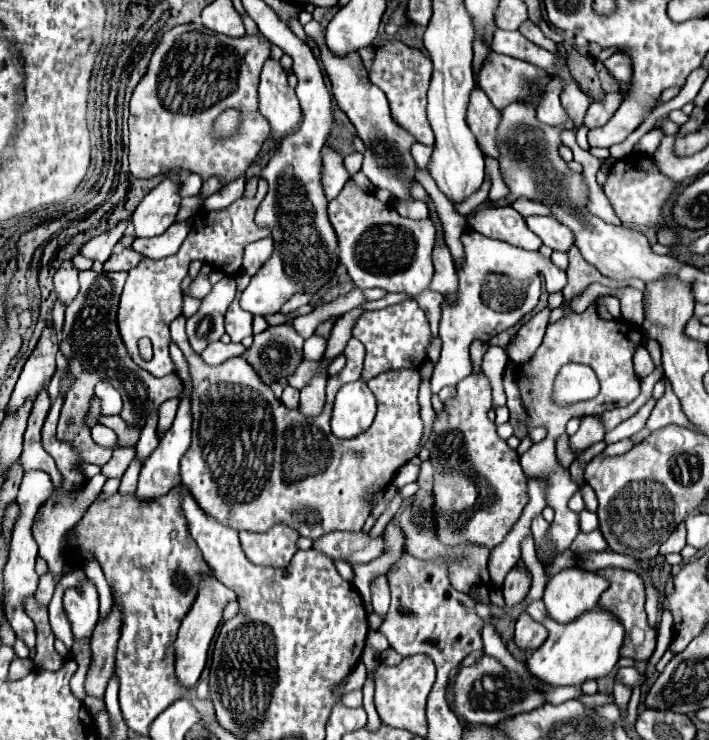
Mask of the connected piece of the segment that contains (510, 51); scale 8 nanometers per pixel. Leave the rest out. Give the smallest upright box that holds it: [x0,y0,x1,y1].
[492,30,566,76]

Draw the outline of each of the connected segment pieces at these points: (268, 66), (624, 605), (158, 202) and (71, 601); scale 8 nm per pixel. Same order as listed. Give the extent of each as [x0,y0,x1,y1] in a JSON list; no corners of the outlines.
[[260,58,302,138],[596,568,656,660],[132,176,180,238],[64,580,98,638]]

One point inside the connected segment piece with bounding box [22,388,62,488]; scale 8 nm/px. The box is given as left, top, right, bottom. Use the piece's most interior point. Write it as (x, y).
(34, 456)

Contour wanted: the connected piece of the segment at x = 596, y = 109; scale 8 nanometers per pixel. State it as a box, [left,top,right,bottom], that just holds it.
[584,100,610,130]

